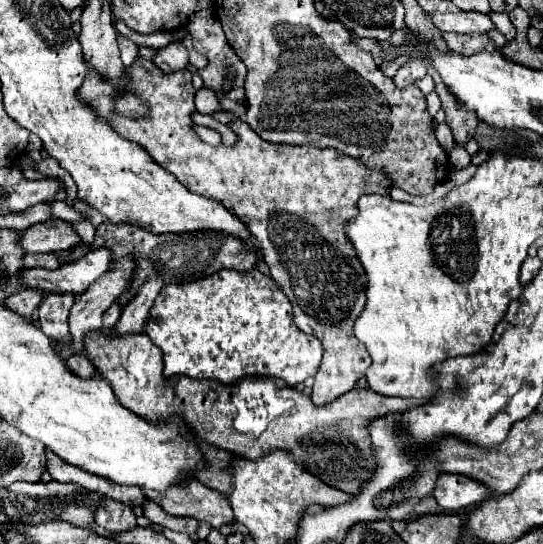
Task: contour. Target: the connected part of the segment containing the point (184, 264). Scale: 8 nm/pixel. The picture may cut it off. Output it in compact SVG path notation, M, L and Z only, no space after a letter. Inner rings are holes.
M105 221L97 227L95 231L95 241L91 245L79 243L69 251L69 261L81 259L85 253L105 247L111 251L111 267L109 271L115 269L115 261L121 257L133 257L135 269L133 269L133 281L129 281L127 289L117 297L117 303L125 307L129 301L135 299L139 289L149 281L149 277L155 273L159 275L165 285L169 283L191 283L203 277L209 277L213 271L219 269L235 269L235 271L249 271L253 269L257 255L243 247L243 243L235 237L227 237L223 233L213 233L213 231L199 231L199 233L167 233L167 235L153 235L137 225L125 225L125 223L111 223Z

